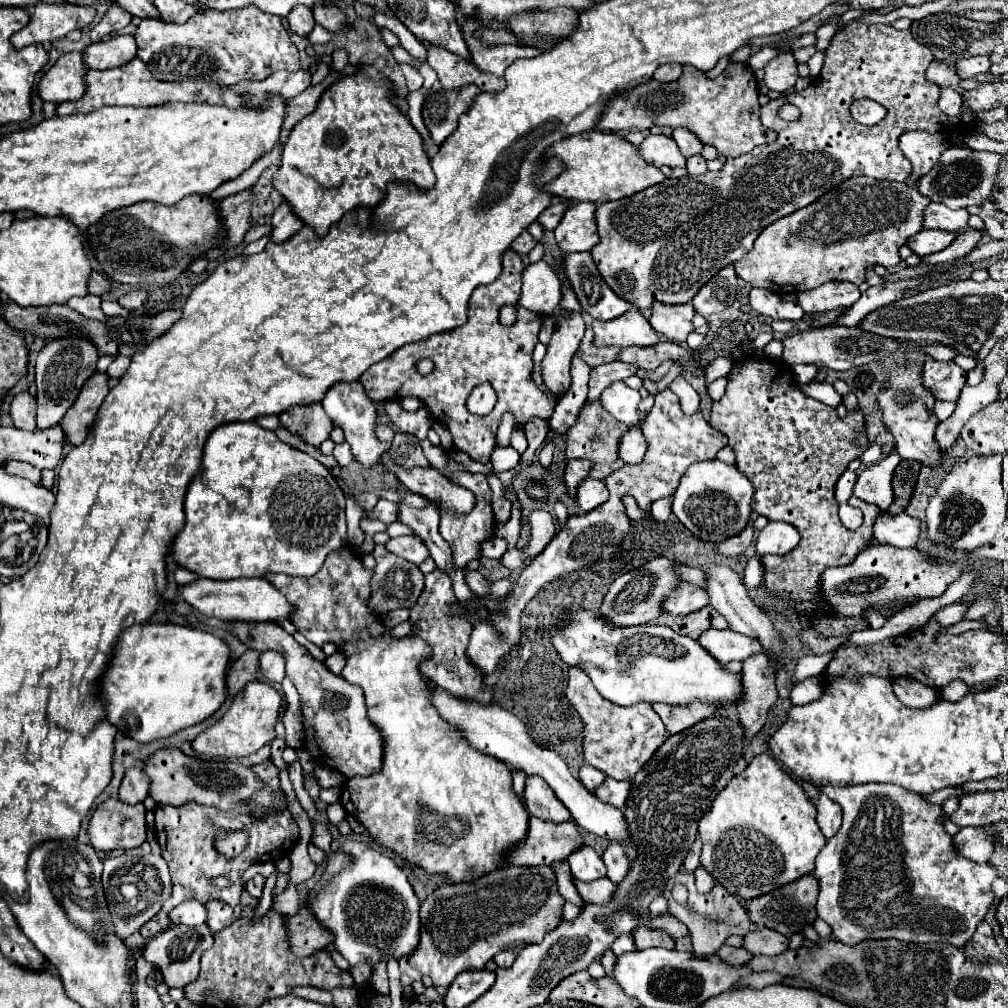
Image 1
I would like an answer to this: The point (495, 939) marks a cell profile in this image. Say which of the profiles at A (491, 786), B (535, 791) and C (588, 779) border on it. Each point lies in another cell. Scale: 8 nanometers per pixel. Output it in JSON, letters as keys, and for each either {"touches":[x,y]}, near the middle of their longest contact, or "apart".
{"A":{"touches":[481,876]},"B":"apart","C":"apart"}

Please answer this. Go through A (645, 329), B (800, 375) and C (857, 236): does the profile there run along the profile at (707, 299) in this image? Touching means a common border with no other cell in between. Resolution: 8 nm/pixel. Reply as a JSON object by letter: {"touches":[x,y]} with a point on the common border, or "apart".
{"A":"apart","B":"apart","C":{"touches":[735,270]}}

